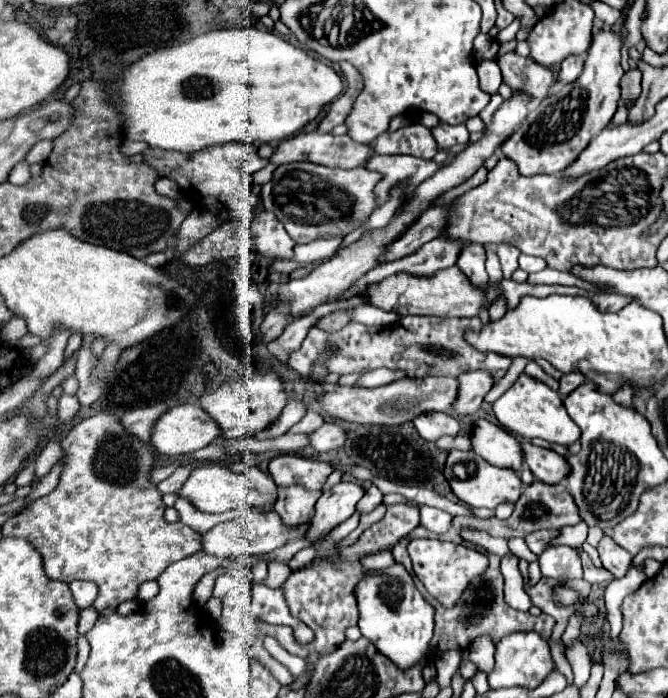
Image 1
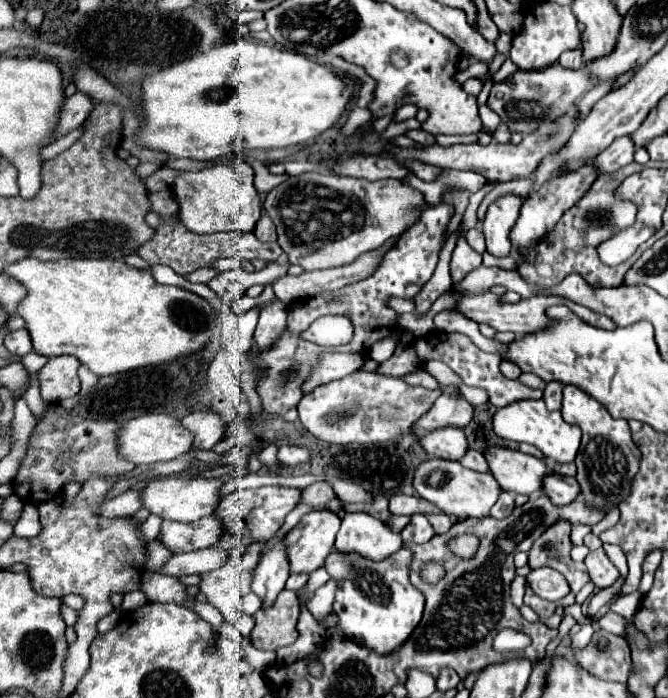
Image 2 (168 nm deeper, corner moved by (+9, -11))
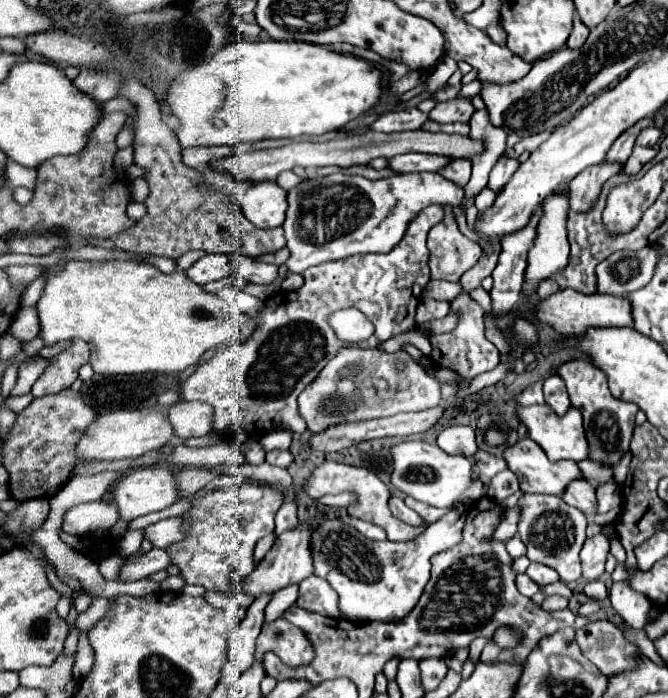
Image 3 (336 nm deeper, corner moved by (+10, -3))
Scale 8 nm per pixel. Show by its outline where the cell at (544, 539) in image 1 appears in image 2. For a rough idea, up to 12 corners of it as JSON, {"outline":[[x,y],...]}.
{"outline":[[559,519],[529,549],[529,567],[557,569],[571,591],[589,581],[569,557],[571,525]]}

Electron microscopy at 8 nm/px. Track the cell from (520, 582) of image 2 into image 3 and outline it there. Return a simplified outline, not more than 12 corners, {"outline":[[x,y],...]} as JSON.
{"outline":[[526,573],[516,577],[516,587],[522,595],[532,597],[540,591]]}

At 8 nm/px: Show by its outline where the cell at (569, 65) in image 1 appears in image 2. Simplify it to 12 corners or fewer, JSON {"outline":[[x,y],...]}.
{"outline":[[581,47],[565,51],[559,63],[567,69],[581,69]]}

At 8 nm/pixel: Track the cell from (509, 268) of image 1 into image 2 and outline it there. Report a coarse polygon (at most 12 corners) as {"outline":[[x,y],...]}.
{"outline":[[519,195],[497,197],[485,215],[487,251],[511,253],[509,231],[517,221]]}

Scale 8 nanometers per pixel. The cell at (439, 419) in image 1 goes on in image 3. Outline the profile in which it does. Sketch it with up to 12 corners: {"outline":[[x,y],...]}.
{"outline":[[448,427],[438,435],[446,453],[472,457],[474,429]]}

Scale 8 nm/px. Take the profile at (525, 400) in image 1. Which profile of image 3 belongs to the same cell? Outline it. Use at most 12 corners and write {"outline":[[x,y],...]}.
{"outline":[[516,407],[550,461],[588,457],[582,415],[570,407]]}

